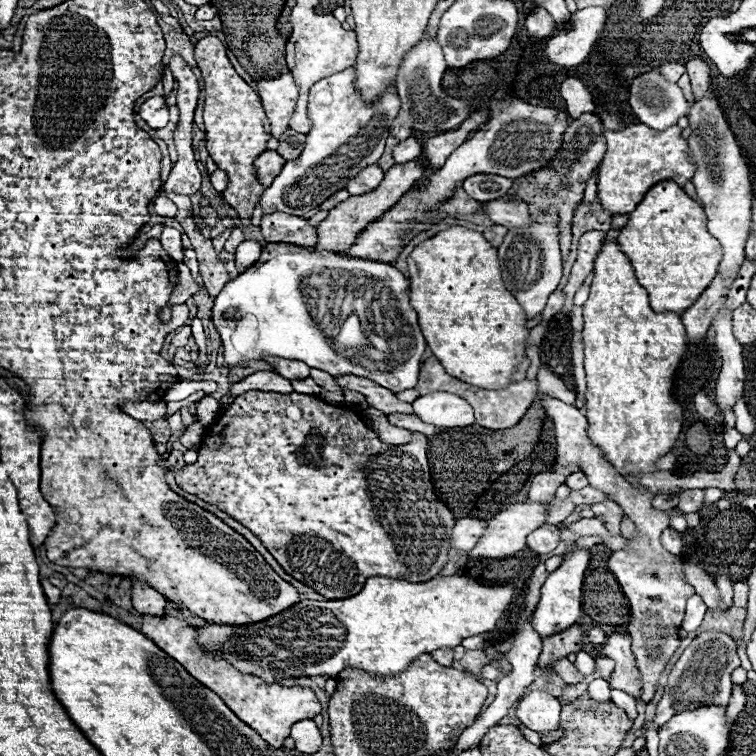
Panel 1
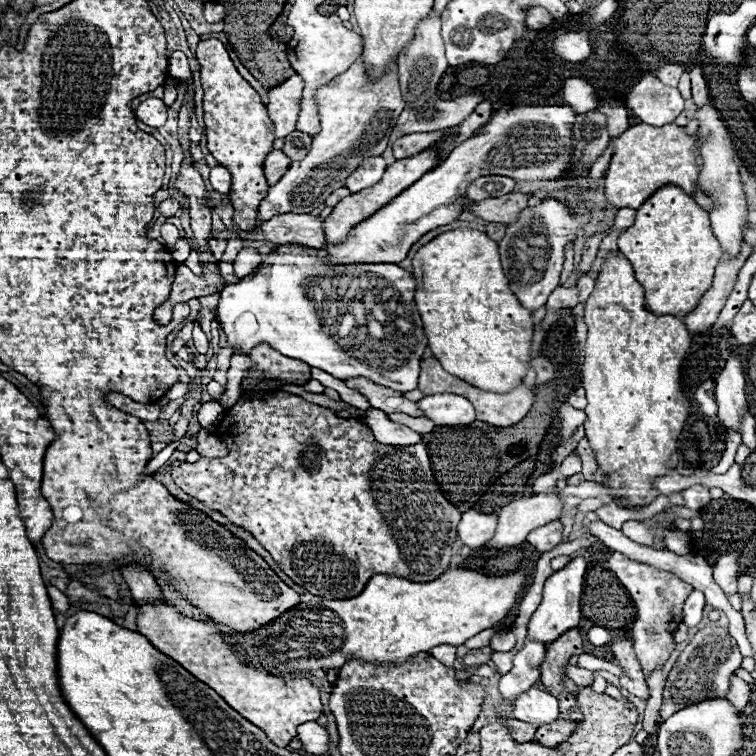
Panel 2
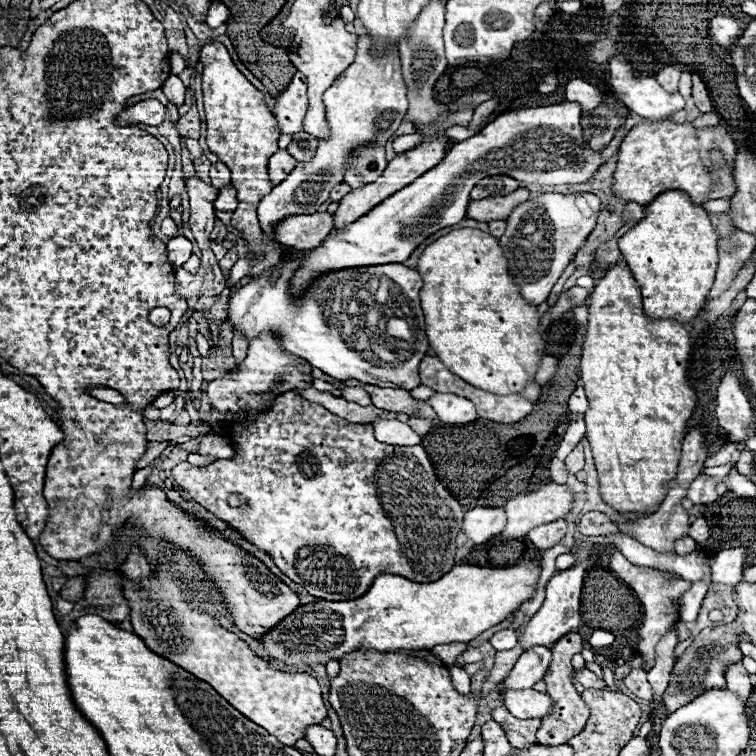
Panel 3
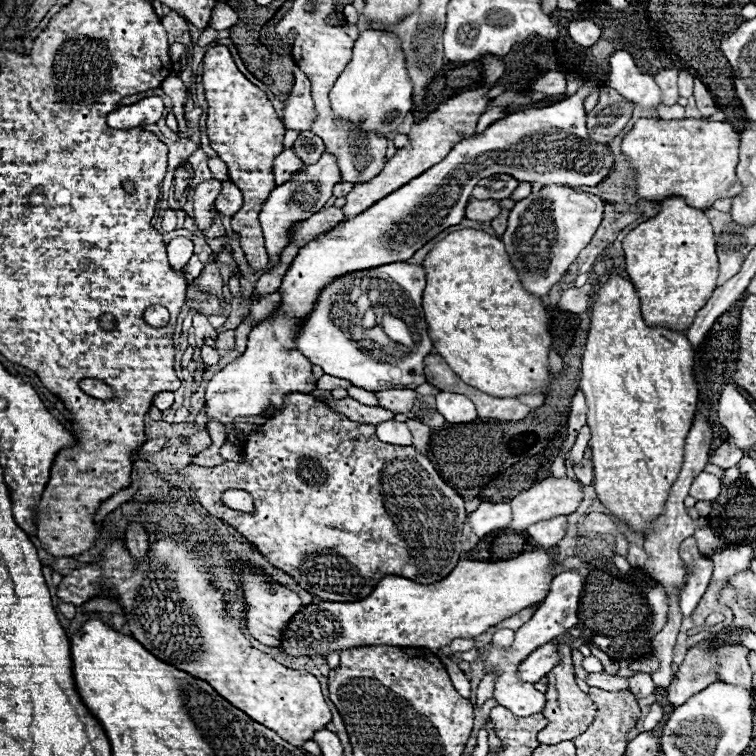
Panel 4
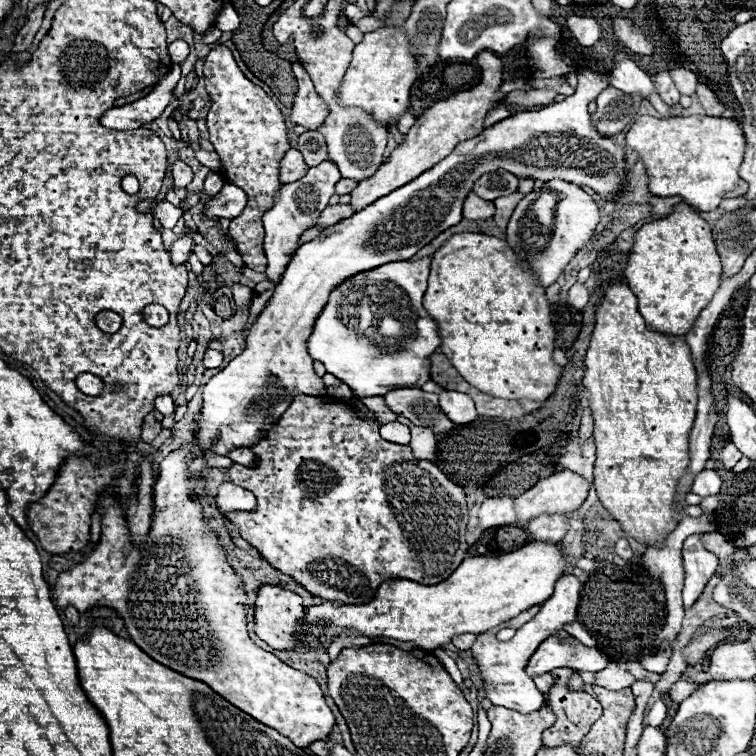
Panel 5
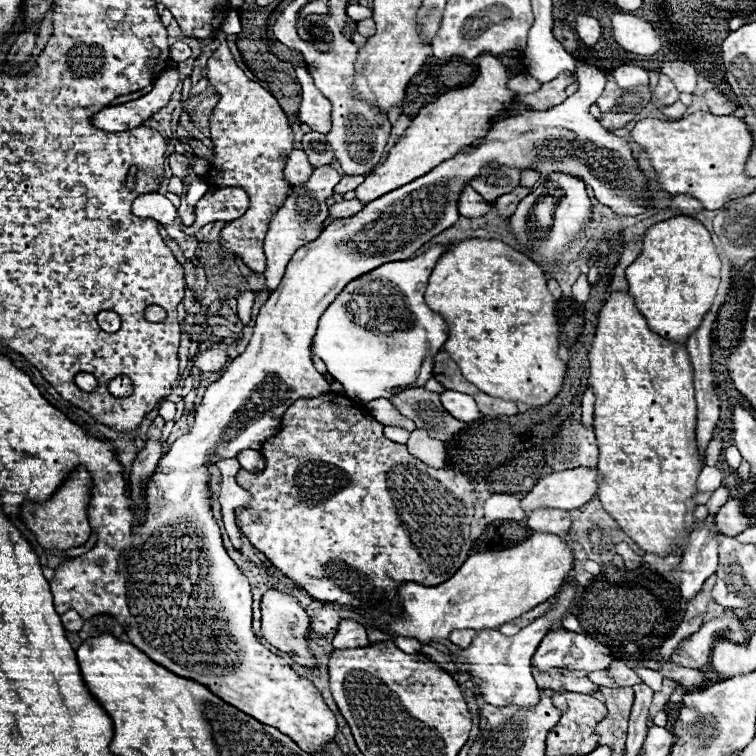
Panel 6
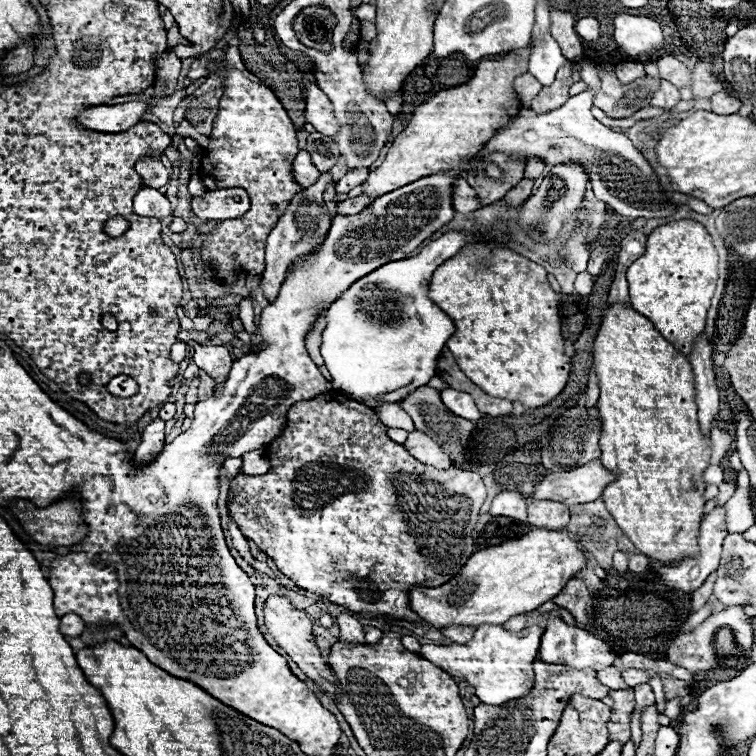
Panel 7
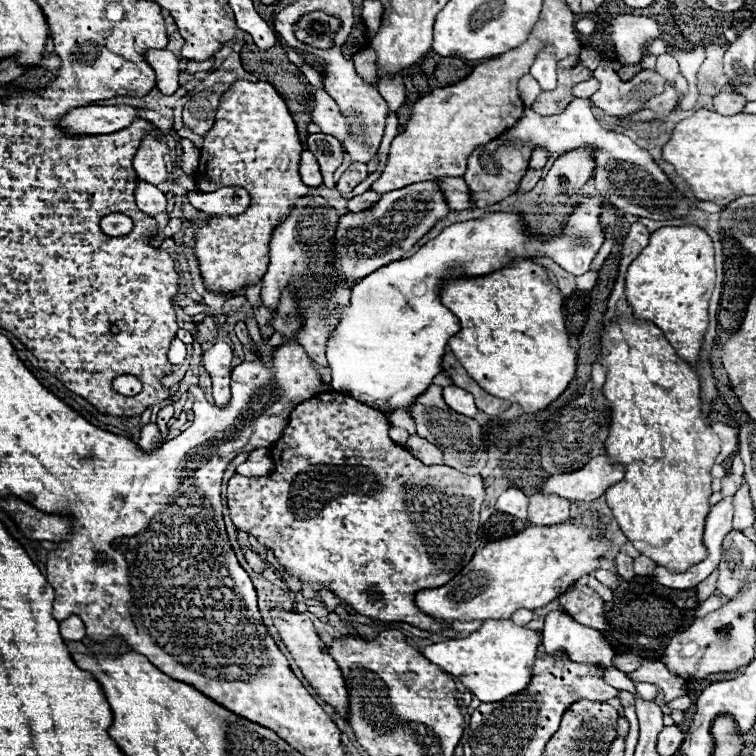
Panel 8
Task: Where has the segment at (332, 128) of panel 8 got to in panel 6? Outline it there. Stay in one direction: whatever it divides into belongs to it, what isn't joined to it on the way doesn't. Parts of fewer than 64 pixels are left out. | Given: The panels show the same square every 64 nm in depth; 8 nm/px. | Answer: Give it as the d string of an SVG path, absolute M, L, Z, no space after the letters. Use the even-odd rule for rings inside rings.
M296 68L296 76L302 86L302 98L304 98L300 112L298 112L298 120L308 124L316 132L326 134L326 130L332 128L330 100L326 100L326 96L322 96L322 92L318 92L318 88L314 86L312 76L306 68Z

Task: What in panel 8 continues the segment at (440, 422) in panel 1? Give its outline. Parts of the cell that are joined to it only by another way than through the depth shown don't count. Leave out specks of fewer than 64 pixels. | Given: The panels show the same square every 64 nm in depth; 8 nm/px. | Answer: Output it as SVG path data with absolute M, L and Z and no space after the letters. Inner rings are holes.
M446 386L444 388L444 400L452 410L456 410L464 416L472 418L478 412L478 408L474 406L474 396L470 396L470 392L466 392L458 386Z

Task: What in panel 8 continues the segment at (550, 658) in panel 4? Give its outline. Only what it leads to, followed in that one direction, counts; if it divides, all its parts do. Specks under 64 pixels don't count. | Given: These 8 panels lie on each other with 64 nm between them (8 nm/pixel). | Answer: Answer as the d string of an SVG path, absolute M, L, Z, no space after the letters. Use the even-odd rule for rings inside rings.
M554 610L544 620L542 644L548 654L566 650L568 658L584 664L598 664L608 668L614 650L598 630L578 624L566 610Z

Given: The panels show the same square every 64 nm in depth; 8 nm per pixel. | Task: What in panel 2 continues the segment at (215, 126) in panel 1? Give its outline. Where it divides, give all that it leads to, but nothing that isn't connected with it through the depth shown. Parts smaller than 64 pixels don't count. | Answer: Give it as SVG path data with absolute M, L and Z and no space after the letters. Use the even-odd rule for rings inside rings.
M216 38L202 40L196 48L196 58L202 66L202 88L204 88L204 122L208 134L208 150L218 160L220 166L226 166L232 172L230 200L234 206L234 224L240 230L256 228L256 210L270 190L266 176L262 172L262 156L272 152L274 124L268 118L266 106L262 104L260 94L238 74L234 68L228 50Z

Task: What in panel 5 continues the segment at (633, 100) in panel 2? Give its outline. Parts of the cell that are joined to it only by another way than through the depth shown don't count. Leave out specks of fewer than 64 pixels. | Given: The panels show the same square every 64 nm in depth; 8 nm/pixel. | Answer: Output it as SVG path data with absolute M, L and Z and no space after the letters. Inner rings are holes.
M620 52L614 57L614 69L610 72L610 86L626 92L626 94L642 94L644 98L650 96L654 90L652 78L636 66L636 62L631 60L624 52Z

